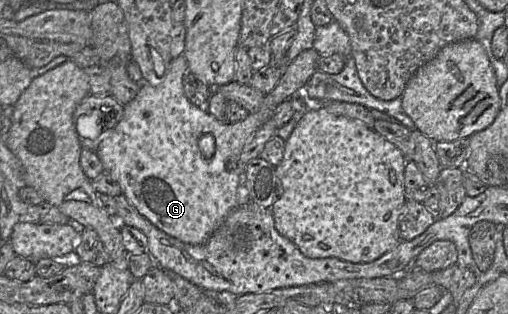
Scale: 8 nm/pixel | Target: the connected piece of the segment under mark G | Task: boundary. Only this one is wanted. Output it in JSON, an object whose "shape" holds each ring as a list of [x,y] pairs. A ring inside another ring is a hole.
{"shape":[[[310,48],[288,62],[276,87],[265,95],[260,109],[237,123],[222,123],[206,109],[199,108],[188,100],[183,90],[183,77],[188,69],[186,57],[181,54],[173,58],[165,76],[161,77],[163,82],[158,86],[144,82],[136,97],[124,105],[122,119],[112,129],[101,134],[101,142],[96,153],[104,170],[120,184],[123,195],[133,207],[158,229],[183,243],[205,243],[234,208],[250,201],[243,185],[243,175],[229,171],[227,163],[229,160],[238,160],[247,141],[272,117],[279,104],[302,93],[308,80],[317,70],[318,58],[317,51]],[[206,133],[211,133],[215,138],[215,153],[211,159],[205,159],[198,148],[199,138]]]}

